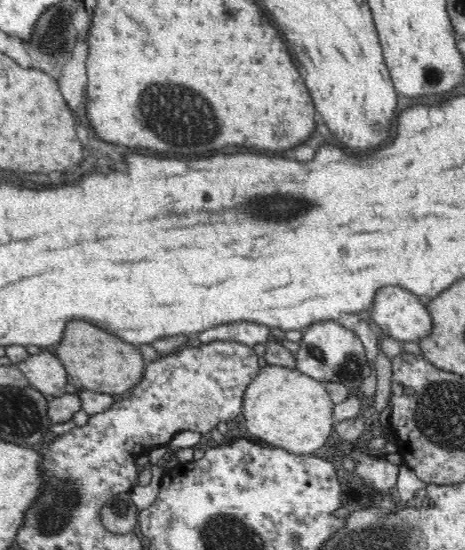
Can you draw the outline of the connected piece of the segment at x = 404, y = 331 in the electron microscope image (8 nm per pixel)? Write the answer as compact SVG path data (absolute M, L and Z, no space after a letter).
M401 286L379 288L371 312L381 330L401 344L419 344L433 328L423 298Z

